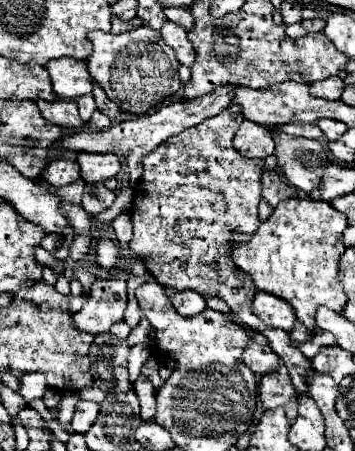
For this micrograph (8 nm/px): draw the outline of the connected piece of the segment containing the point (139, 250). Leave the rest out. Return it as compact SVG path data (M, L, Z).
M230 105L216 117L166 139L144 157L144 173L134 185L130 209L134 235L128 247L164 287L194 289L202 297L224 299L244 327L262 333L270 341L272 351L286 363L296 391L306 393L306 367L312 367L310 361L290 343L288 331L266 327L252 313L254 281L234 265L230 255L232 231L256 231L260 223L258 201L264 159L246 159L234 149L232 137L242 121L242 109Z

